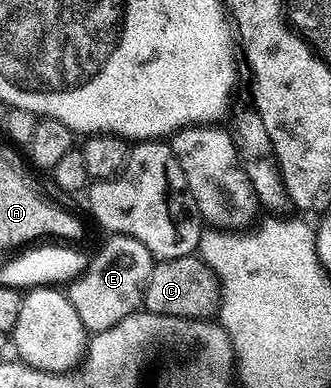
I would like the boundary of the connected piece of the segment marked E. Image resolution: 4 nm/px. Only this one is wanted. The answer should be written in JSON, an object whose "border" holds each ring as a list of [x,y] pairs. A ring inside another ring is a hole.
{"border":[[[118,235],[106,239],[108,241],[93,253],[82,276],[70,282],[65,289],[69,303],[73,303],[73,311],[81,315],[81,323],[91,335],[113,327],[142,306],[143,288],[147,286],[147,276],[153,264],[145,243]]]}

